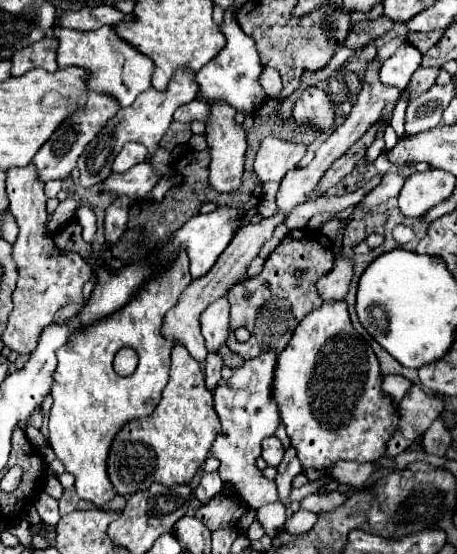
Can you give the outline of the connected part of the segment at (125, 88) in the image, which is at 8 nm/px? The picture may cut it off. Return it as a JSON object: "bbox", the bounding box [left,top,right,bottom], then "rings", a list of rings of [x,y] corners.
{"bbox":[53,25,155,107],"rings":[[[105,25],[97,31],[77,31],[77,29],[65,29],[65,27],[53,27],[53,37],[59,41],[57,49],[57,63],[59,67],[77,65],[91,73],[91,89],[99,93],[113,95],[121,107],[129,107],[143,91],[151,89],[151,77],[155,71],[153,61],[149,61],[147,55],[137,51],[133,45],[129,45],[125,39],[117,35],[113,25]]]}

